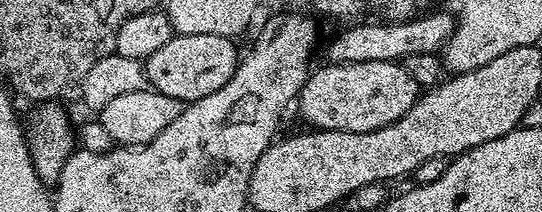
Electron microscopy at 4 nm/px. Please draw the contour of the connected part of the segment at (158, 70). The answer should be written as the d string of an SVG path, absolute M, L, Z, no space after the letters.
M219 34L172 35L169 42L144 61L148 85L166 97L177 98L184 104L199 101L208 94L213 94L233 76L238 68L239 53L232 37Z

